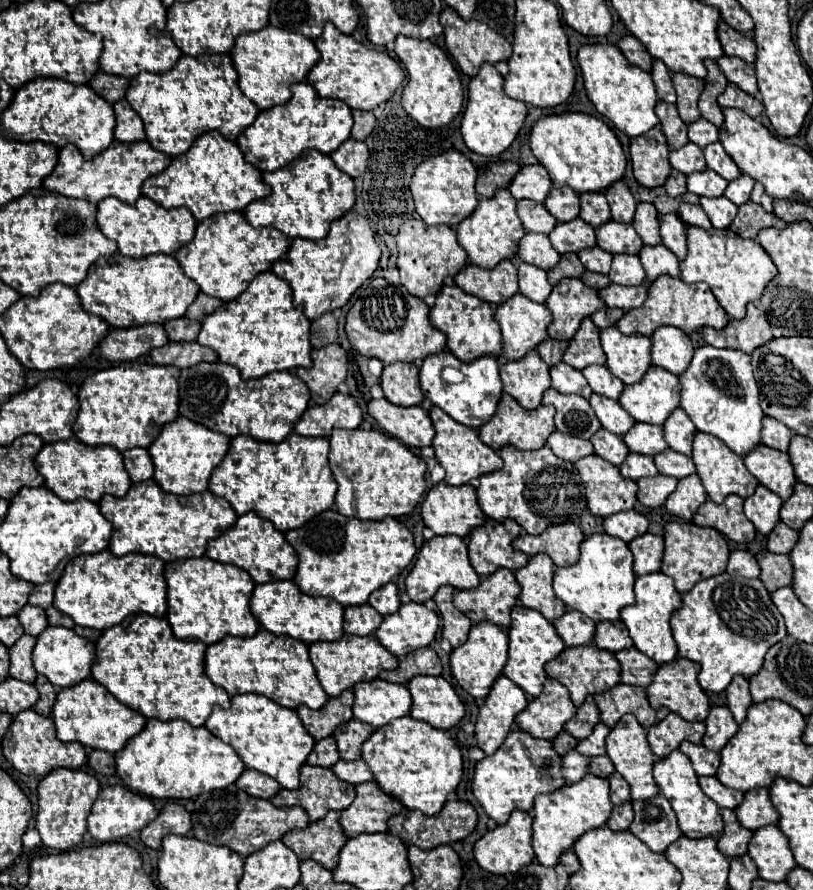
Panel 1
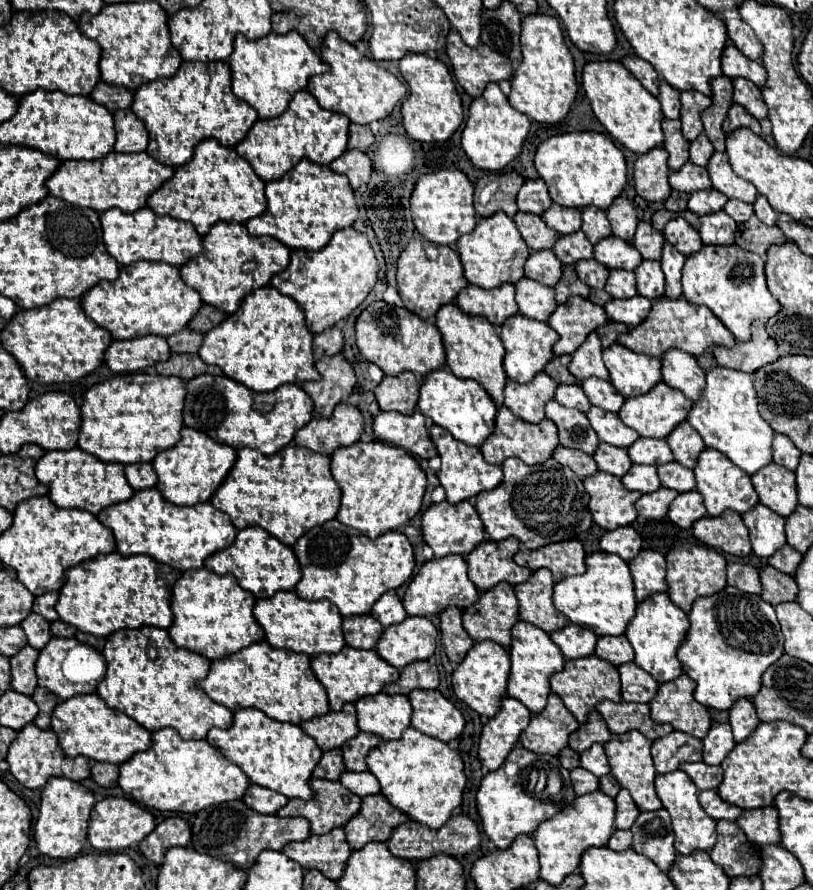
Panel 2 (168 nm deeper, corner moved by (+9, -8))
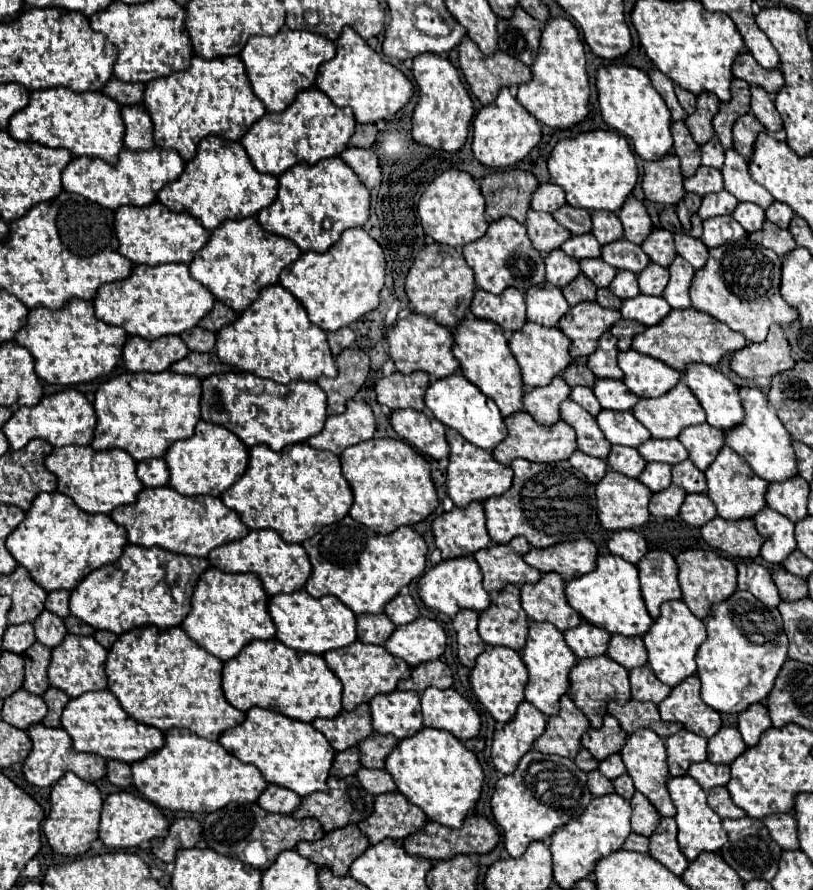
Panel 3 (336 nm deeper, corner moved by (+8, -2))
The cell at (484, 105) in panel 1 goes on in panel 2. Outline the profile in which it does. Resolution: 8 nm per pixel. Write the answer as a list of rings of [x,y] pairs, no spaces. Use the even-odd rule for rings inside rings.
[[[492,83],[490,87],[486,87],[484,95],[474,99],[470,105],[470,119],[466,121],[466,127],[462,131],[462,149],[478,169],[500,171],[520,155],[528,131],[530,119],[508,103],[508,97],[500,91],[498,83]]]

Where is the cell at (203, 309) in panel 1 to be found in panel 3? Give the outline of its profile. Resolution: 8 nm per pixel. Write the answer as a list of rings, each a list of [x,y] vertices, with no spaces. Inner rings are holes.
[[[215,301],[215,307],[211,309],[211,315],[207,315],[207,319],[201,319],[199,325],[203,329],[209,329],[209,331],[219,331],[223,325],[229,325],[237,319],[237,311],[233,311],[231,307],[223,305],[221,301]]]

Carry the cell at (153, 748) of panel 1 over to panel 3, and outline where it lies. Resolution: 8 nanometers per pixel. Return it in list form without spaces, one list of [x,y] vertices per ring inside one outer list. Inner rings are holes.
[[[187,729],[165,731],[165,745],[141,761],[131,763],[133,783],[139,793],[161,809],[211,813],[229,803],[255,803],[267,781],[253,765],[245,765],[219,743],[203,739]]]

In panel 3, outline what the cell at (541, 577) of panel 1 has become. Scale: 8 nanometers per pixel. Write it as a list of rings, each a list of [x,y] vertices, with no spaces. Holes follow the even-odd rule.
[[[543,573],[537,583],[521,587],[521,605],[531,621],[549,621],[559,631],[573,629],[581,623],[581,615],[567,605],[563,595],[565,581],[555,573]]]

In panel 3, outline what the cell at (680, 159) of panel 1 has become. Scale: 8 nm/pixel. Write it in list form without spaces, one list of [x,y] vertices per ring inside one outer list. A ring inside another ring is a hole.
[[[699,167],[699,171],[695,171],[693,177],[687,177],[683,181],[685,191],[697,193],[697,195],[707,195],[707,193],[717,193],[723,189],[723,177],[719,169],[711,169],[711,167]]]

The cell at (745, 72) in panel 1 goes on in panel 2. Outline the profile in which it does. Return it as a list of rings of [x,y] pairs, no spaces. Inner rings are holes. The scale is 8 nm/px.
[[[740,77],[734,79],[734,101],[742,105],[758,121],[768,117],[768,109],[766,109],[766,103],[762,101],[760,89],[748,79],[740,79]]]

